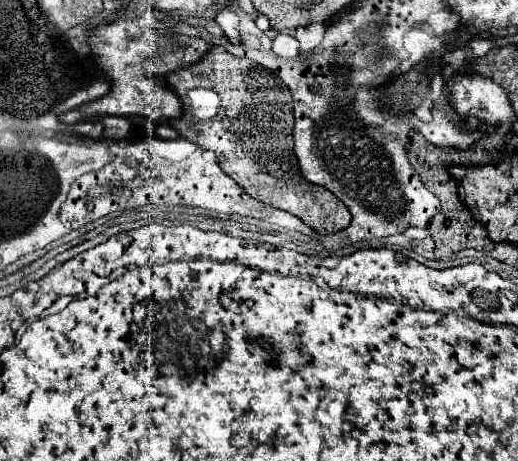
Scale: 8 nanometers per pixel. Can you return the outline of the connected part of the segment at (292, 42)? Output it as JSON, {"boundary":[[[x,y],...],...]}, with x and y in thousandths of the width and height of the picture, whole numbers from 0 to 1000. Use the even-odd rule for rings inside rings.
{"boundary":[[[539,74],[531,87],[527,87],[527,117],[535,121],[550,121],[550,126],[566,126],[577,117],[577,91],[562,78],[550,78],[550,74]]]}

